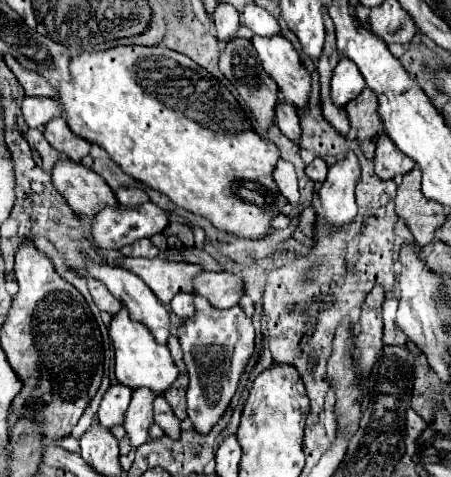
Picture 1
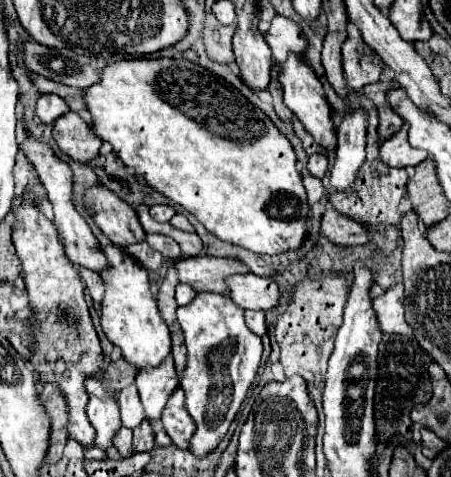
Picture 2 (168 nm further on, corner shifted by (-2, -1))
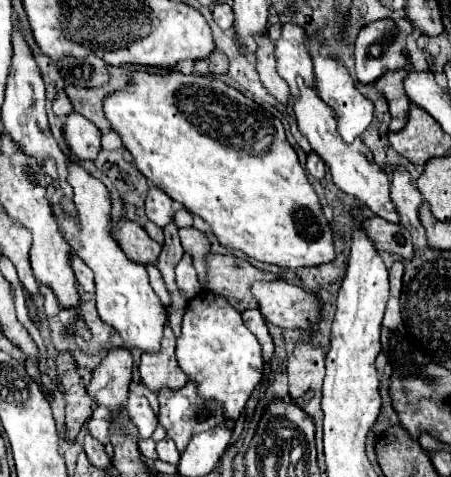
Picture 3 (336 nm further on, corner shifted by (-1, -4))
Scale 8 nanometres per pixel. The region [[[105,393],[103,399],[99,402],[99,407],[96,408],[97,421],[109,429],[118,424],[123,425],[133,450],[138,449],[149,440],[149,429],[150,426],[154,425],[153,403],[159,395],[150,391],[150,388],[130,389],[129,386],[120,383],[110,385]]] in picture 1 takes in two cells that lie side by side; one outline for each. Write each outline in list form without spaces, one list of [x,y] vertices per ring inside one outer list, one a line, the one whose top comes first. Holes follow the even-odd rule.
[[[112,384],[106,390],[97,409],[97,421],[112,429],[113,426],[123,425],[125,414],[131,402],[133,389],[124,384]]]
[[[150,388],[133,389],[131,402],[125,414],[123,428],[129,436],[133,450],[149,440],[150,426],[154,425],[154,399],[159,396]]]

